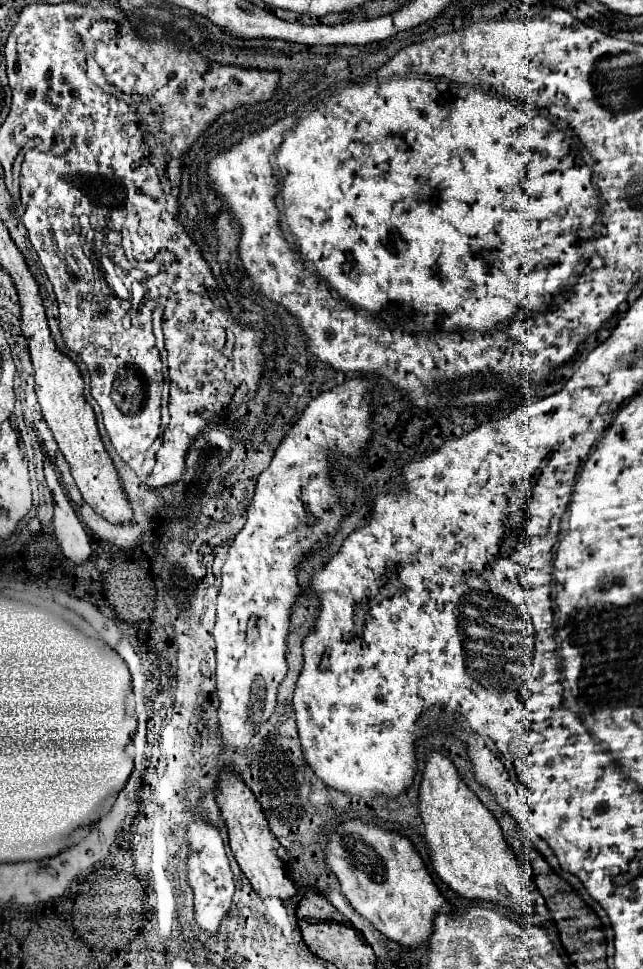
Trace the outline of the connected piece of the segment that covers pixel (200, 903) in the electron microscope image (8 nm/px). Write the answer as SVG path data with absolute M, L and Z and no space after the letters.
M193 820L187 830L189 830L189 844L191 844L191 852L187 858L187 876L189 876L189 886L193 888L195 894L195 920L203 930L217 934L219 922L227 914L235 890L229 860L225 856L223 840L215 826L211 826L205 820Z

